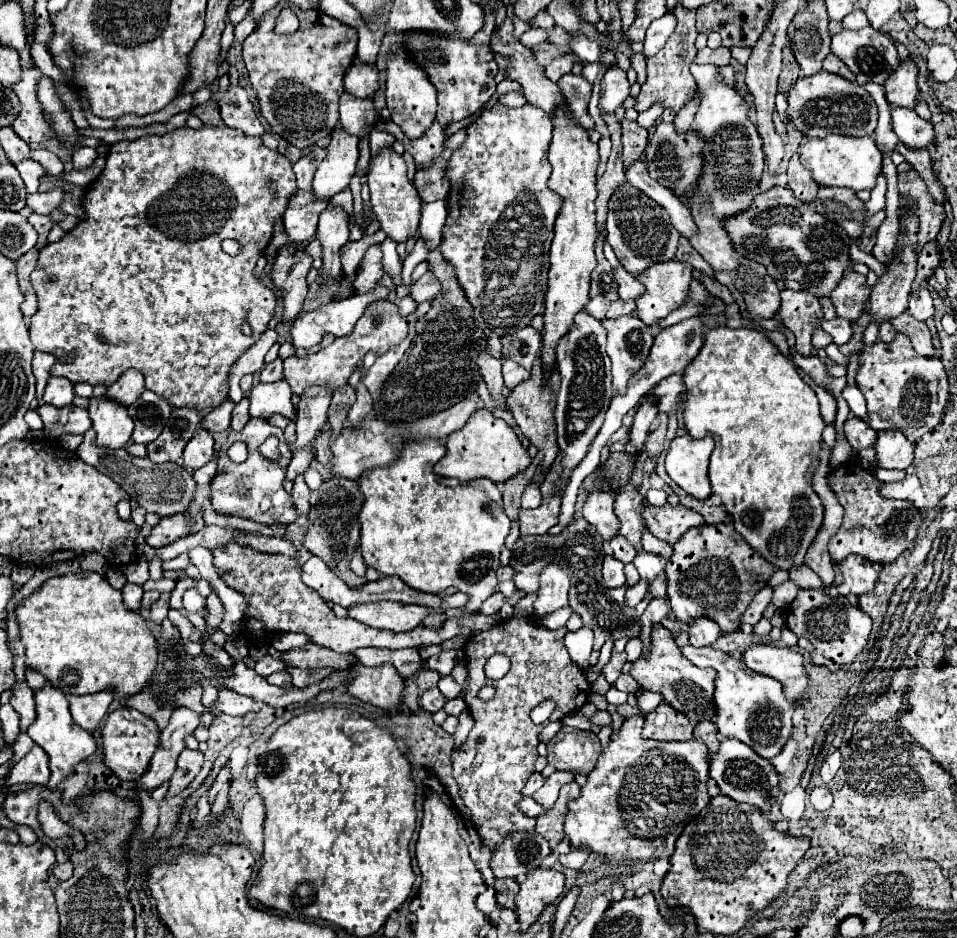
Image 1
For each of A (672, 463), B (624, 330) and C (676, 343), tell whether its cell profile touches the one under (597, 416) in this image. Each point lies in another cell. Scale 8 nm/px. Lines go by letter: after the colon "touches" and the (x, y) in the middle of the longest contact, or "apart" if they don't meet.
A: apart
B: touches (608, 355)
C: touches (593, 440)

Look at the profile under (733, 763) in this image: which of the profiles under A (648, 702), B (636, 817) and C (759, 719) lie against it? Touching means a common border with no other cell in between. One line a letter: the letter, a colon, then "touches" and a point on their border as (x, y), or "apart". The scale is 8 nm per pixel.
A: apart
B: touches (708, 765)
C: touches (747, 746)

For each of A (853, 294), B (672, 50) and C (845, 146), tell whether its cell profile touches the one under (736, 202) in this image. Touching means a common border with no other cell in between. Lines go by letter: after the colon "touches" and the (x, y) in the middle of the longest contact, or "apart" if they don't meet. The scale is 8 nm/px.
A: apart
B: touches (693, 75)
C: apart

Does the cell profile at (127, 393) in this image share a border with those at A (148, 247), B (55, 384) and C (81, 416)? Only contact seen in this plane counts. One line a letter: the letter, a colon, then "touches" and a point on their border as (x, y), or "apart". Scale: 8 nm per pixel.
A: touches (133, 368)
B: apart
C: apart

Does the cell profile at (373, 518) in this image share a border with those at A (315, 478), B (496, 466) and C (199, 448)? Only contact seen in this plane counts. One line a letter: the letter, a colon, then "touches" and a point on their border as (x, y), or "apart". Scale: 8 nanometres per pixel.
A: apart
B: touches (455, 477)
C: apart

